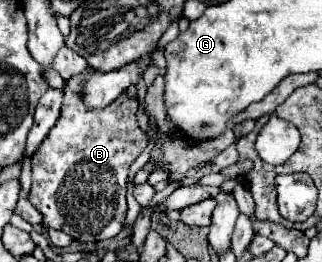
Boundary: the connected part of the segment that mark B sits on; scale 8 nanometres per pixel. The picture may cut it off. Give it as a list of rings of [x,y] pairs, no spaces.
[[[86,73],[72,77],[66,83],[64,107],[60,119],[32,157],[32,187],[28,193],[28,201],[42,213],[44,229],[64,231],[80,243],[96,243],[96,241],[112,239],[122,231],[124,217],[126,217],[128,169],[136,161],[136,157],[146,149],[148,139],[144,131],[138,127],[138,119],[136,119],[138,101],[130,99],[126,93],[122,93],[106,109],[86,111],[84,103],[80,101],[80,87],[84,77]]]

